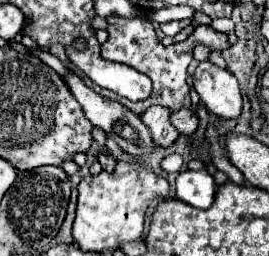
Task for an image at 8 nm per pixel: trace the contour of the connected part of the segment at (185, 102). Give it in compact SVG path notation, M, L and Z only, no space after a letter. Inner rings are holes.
M107 18L109 20L109 40L105 44L101 44L101 56L105 60L113 60L113 62L123 62L123 64L129 64L133 68L137 68L139 72L147 74L151 80L153 80L153 92L147 100L141 100L141 102L131 102L131 100L125 100L121 96L111 92L110 90L101 88L94 84L85 74L79 70L75 65L69 62L67 54L65 54L65 46L63 44L53 44L49 46L49 52L53 56L57 56L65 66L69 66L69 69L77 74L86 85L93 88L97 94L105 96L111 100L121 102L123 106L131 108L131 112L135 114L141 114L147 106L151 104L161 104L161 106L167 106L167 108L173 108L173 110L181 110L181 108L191 108L191 98L189 98L189 86L187 86L187 68L193 60L193 44L195 42L203 42L207 48L225 48L225 34L221 32L215 32L211 26L197 26L195 32L187 38L185 44L171 44L171 46L163 46L151 26L149 20L127 20L127 18ZM117 34L119 34L119 40L117 40ZM223 36L223 40L221 40Z

